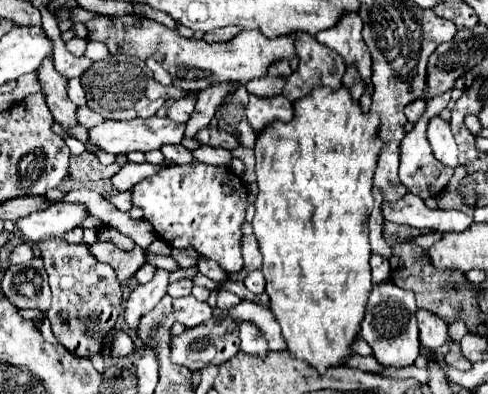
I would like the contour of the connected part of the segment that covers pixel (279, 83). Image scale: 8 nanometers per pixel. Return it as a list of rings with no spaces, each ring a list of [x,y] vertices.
[[[262,77],[262,79],[252,79],[250,83],[246,83],[246,89],[250,91],[250,95],[258,95],[258,97],[276,97],[282,93],[284,87],[284,79],[280,77]]]

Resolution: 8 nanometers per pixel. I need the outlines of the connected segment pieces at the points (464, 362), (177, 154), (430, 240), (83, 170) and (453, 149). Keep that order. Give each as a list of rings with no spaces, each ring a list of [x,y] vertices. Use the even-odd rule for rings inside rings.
[[[446,339],[446,343],[450,345],[450,351],[444,355],[444,361],[446,361],[448,365],[460,369],[460,371],[468,371],[468,369],[472,367],[472,363],[470,363],[470,359],[464,357],[464,353],[462,353],[462,349],[460,349],[460,341],[450,341],[450,339]]]
[[[166,145],[160,149],[166,157],[166,161],[174,163],[174,165],[186,165],[186,163],[194,163],[196,159],[192,157],[192,151],[188,151],[184,145]]]
[[[424,233],[424,235],[420,235],[420,237],[416,237],[416,239],[410,239],[412,243],[416,243],[416,245],[420,245],[420,247],[424,247],[424,249],[428,249],[428,247],[432,247],[434,243],[436,243],[436,239],[440,239],[442,237],[442,233]]]
[[[82,153],[82,155],[72,155],[70,157],[70,179],[90,183],[90,181],[100,181],[100,179],[110,179],[116,175],[124,165],[128,163],[126,155],[118,155],[112,165],[102,165],[92,153]]]
[[[432,117],[428,123],[428,129],[426,129],[426,135],[428,135],[430,147],[434,151],[434,157],[448,167],[456,167],[458,165],[458,147],[452,137],[450,125],[446,121],[442,121],[440,117]]]

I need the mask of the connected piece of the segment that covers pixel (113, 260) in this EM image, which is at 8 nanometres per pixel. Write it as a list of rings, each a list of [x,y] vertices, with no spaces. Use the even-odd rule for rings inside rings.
[[[96,241],[92,247],[90,247],[90,253],[102,261],[102,263],[108,263],[120,281],[126,281],[128,277],[132,277],[144,263],[146,263],[146,255],[144,255],[144,249],[142,247],[134,247],[132,251],[122,251],[120,247],[114,247],[114,243],[102,243],[102,241]]]

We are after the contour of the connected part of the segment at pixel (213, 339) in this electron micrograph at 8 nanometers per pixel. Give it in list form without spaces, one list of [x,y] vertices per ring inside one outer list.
[[[210,319],[198,327],[186,329],[182,335],[174,335],[170,341],[170,361],[190,371],[198,371],[206,365],[222,365],[238,353],[238,323],[232,319]]]

